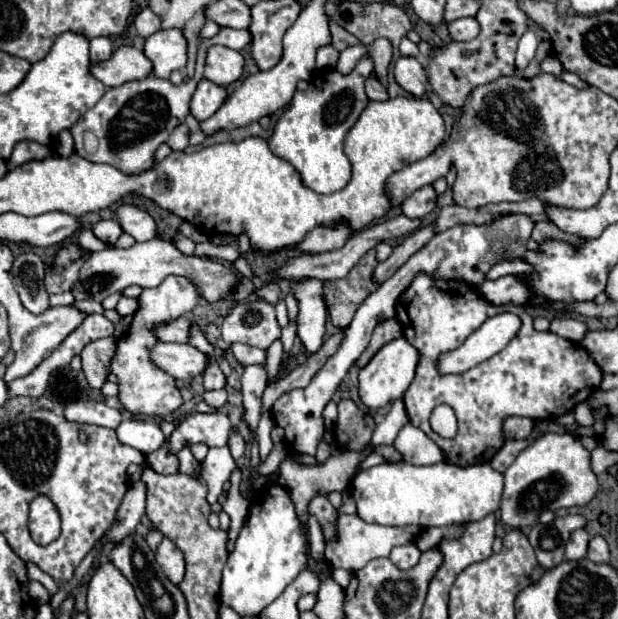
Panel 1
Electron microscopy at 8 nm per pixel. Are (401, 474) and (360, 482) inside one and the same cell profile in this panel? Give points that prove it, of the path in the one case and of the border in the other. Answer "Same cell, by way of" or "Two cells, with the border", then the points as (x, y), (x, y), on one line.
Same cell, by way of (381, 481)

